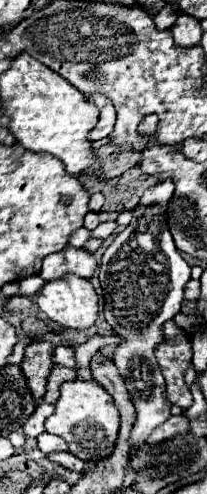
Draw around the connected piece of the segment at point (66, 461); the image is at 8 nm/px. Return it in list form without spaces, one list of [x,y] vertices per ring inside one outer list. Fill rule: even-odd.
[[[68,451],[48,453],[46,457],[48,457],[52,463],[58,463],[58,465],[62,465],[62,467],[70,469],[70,471],[82,471],[82,467],[84,467],[84,461],[80,461],[78,457],[74,457],[74,455],[72,455],[72,453],[68,453]]]

